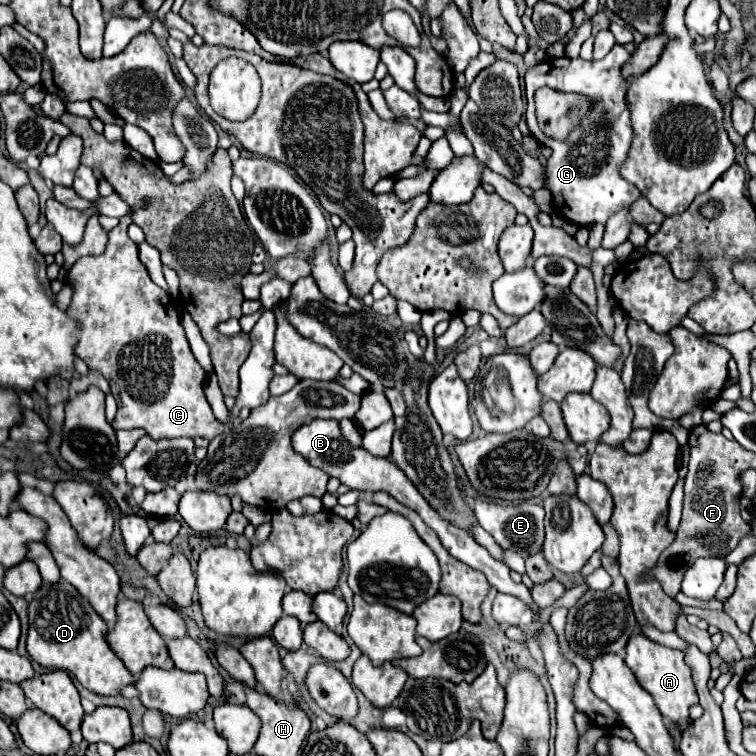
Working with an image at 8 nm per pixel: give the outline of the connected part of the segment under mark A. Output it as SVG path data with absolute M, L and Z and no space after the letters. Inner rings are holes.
M640 633L640 635L634 635L628 639L624 661L636 675L638 683L654 697L656 707L660 709L660 713L664 717L668 717L674 723L678 723L680 719L688 719L688 709L690 709L690 705L698 703L698 695L696 695L696 689L692 683L690 669L684 663L682 651L670 649L664 645L656 645L654 641L650 641L648 637L644 637Z

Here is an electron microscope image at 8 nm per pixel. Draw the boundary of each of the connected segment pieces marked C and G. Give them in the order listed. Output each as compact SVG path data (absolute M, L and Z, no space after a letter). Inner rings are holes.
M130 215L122 217L118 227L108 233L106 251L98 257L78 259L67 273L70 285L74 287L74 297L68 307L68 315L82 323L80 341L76 345L76 355L94 371L100 371L112 389L118 403L114 429L144 429L154 441L174 439L174 437L202 437L212 441L224 431L224 425L214 417L210 403L204 395L206 371L194 359L190 345L184 335L178 311L174 311L170 295L160 289L148 275L146 267L138 259L138 247L126 235Z
M614 45L614 49L602 61L584 61L568 57L548 57L526 73L526 99L528 99L528 121L534 129L530 133L546 147L552 149L546 161L546 187L552 193L552 205L562 213L564 219L576 225L596 225L606 223L606 219L622 209L630 207L640 191L620 177L620 167L626 161L628 147L632 145L632 123L626 105L626 79L622 67L630 61L630 51L624 45ZM540 87L550 87L562 93L582 93L590 97L592 107L580 125L566 137L566 141L546 137L536 129L534 119L534 93Z

